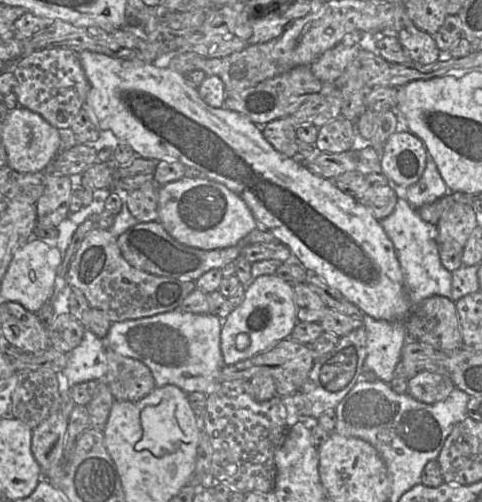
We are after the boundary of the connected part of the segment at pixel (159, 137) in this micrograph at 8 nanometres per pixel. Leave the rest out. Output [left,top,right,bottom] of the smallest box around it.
[78,51,412,321]

